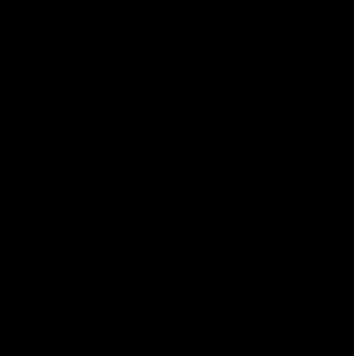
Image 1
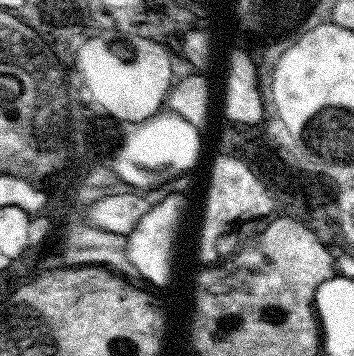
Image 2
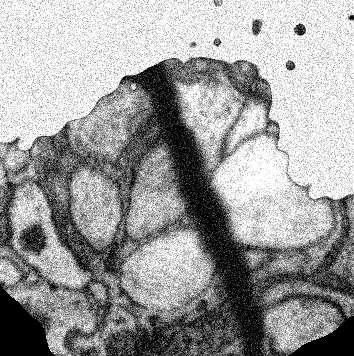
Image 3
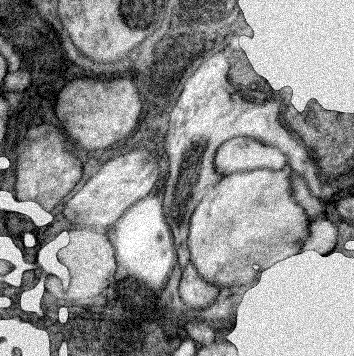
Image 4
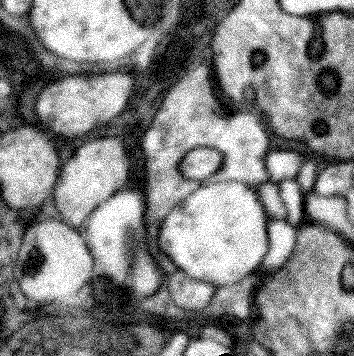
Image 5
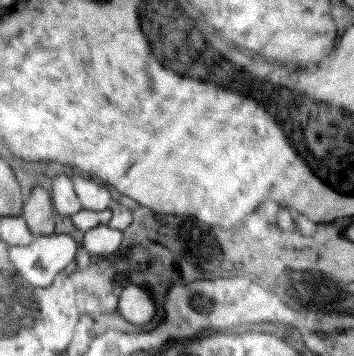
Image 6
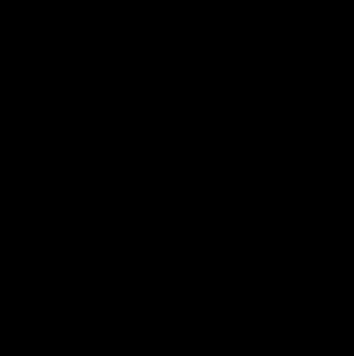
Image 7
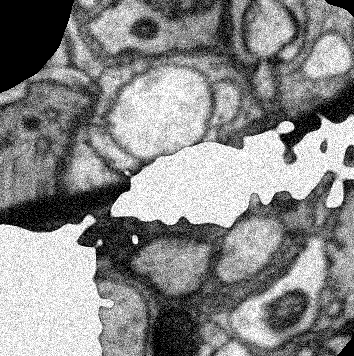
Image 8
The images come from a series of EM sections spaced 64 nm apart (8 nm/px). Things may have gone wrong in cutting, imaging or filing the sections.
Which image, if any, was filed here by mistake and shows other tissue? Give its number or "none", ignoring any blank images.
6

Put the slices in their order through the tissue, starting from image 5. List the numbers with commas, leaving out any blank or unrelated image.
5, 2, 4, 8, 3

